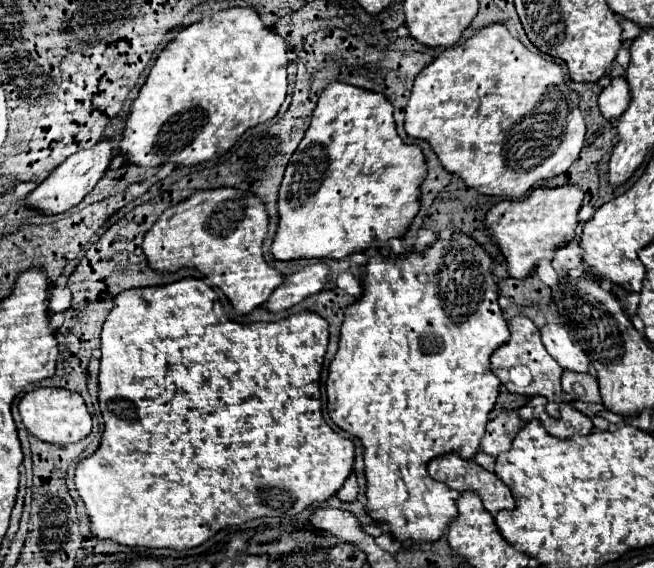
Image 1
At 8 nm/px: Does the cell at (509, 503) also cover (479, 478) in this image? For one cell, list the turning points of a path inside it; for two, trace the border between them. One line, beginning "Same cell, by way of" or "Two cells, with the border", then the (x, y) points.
Same cell, by way of (488, 497)

